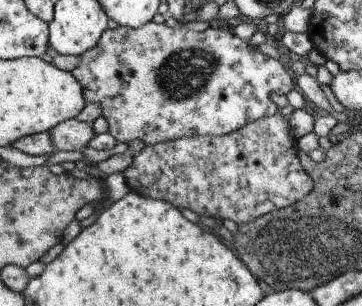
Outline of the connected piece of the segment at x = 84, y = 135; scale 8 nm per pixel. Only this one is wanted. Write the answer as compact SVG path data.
M77 118L60 122L49 130L50 139L55 151L81 150L88 146L90 138L95 135L90 122L83 122Z

